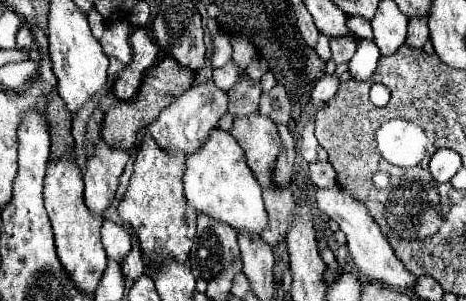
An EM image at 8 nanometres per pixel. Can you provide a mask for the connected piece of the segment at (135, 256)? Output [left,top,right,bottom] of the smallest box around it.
[121,239,145,285]

